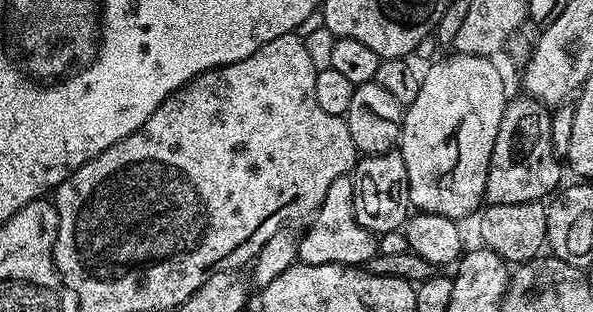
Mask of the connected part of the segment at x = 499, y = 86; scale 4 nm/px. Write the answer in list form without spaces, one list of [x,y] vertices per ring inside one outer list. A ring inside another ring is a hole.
[[[451,53],[448,59],[437,60],[427,72],[422,72],[417,101],[404,110],[403,131],[397,144],[409,177],[411,207],[416,212],[443,214],[463,221],[466,215],[474,216],[480,210],[487,194],[487,174],[493,145],[497,141],[497,129],[501,129],[501,117],[508,102],[507,83],[498,65],[488,56]]]

